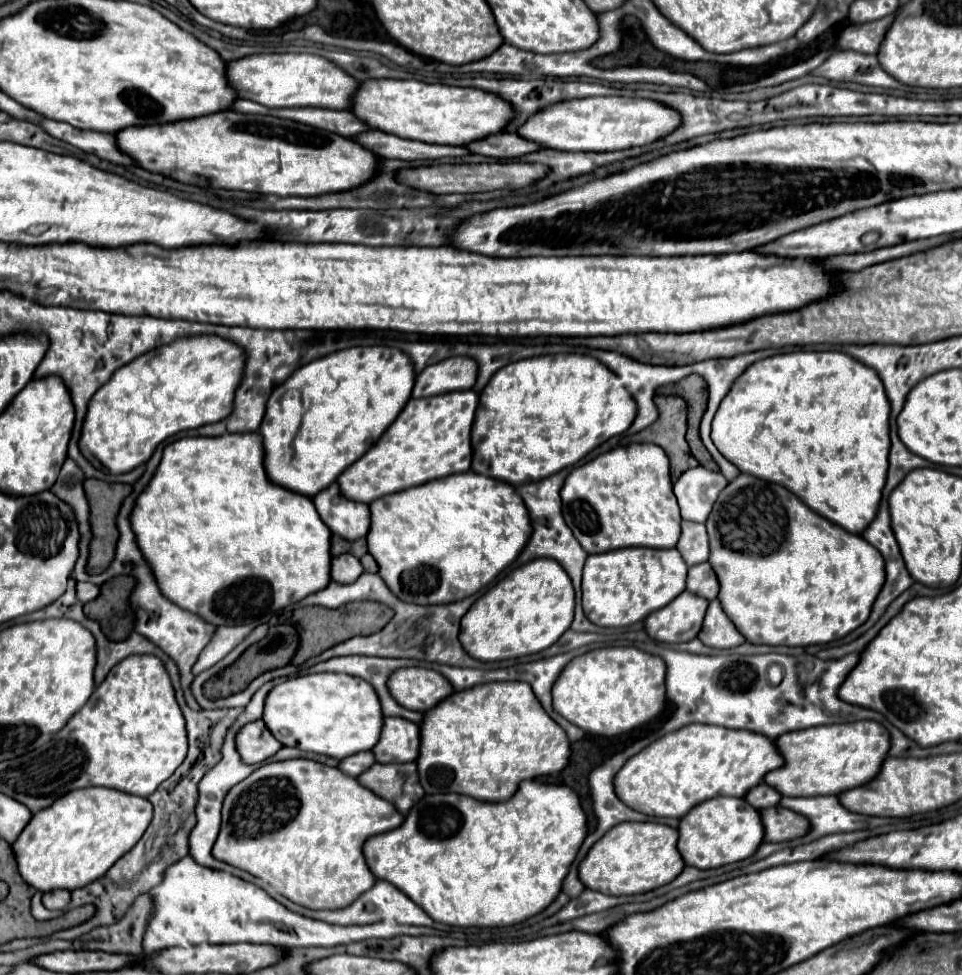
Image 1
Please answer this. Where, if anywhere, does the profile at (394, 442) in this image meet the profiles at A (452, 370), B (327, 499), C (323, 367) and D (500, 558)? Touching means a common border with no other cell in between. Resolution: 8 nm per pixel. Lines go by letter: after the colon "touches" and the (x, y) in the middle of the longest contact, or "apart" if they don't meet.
A: touches (441, 394)
B: touches (348, 498)
C: touches (374, 443)
D: touches (419, 485)

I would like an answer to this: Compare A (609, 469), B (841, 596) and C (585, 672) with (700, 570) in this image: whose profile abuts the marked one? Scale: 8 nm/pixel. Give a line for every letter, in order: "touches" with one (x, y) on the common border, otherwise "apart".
A: apart
B: touches (716, 577)
C: apart

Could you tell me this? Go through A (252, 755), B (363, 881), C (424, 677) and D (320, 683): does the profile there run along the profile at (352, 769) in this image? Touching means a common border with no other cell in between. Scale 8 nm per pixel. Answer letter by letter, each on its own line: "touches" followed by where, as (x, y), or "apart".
A: apart
B: touches (345, 772)
C: apart
D: touches (355, 753)

